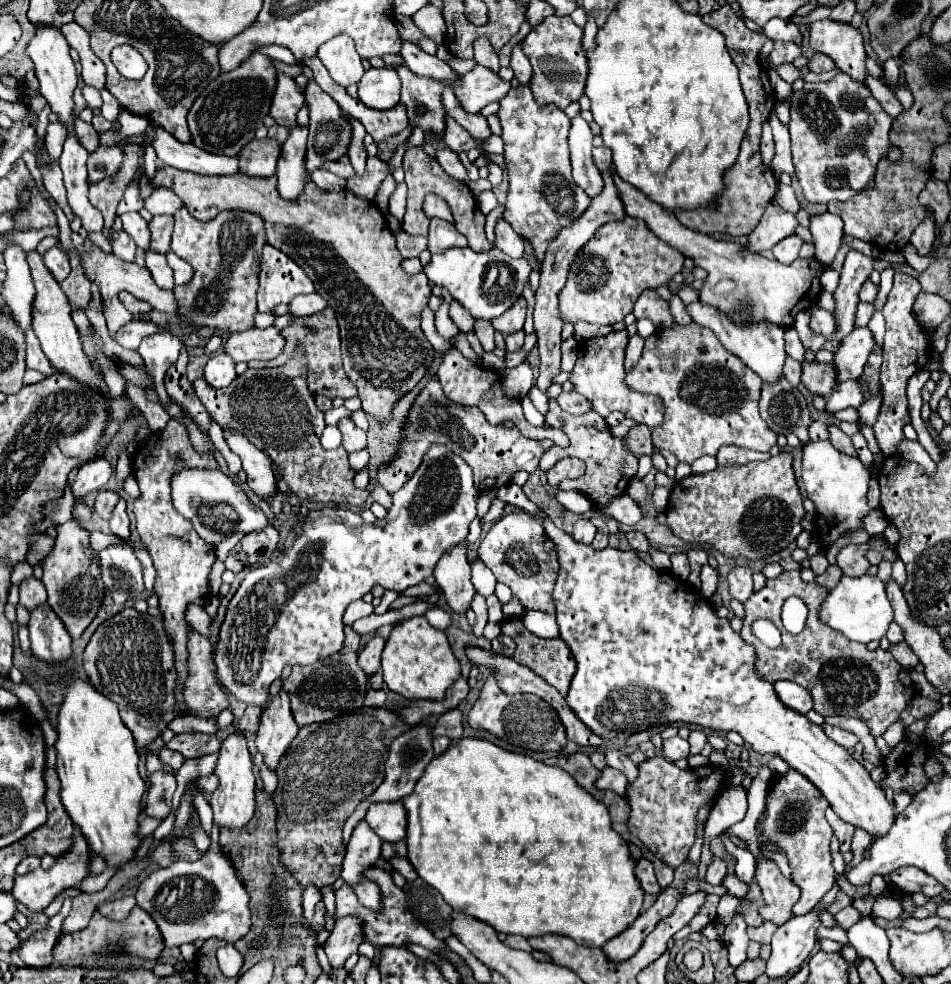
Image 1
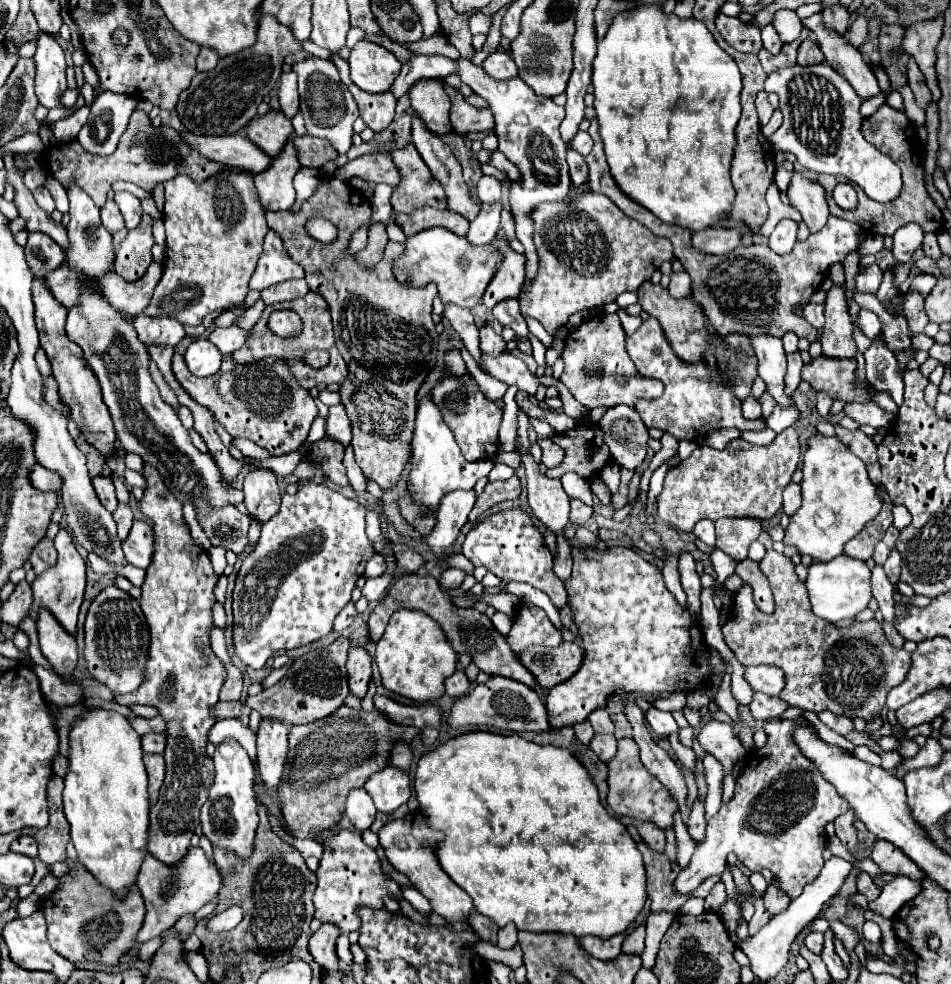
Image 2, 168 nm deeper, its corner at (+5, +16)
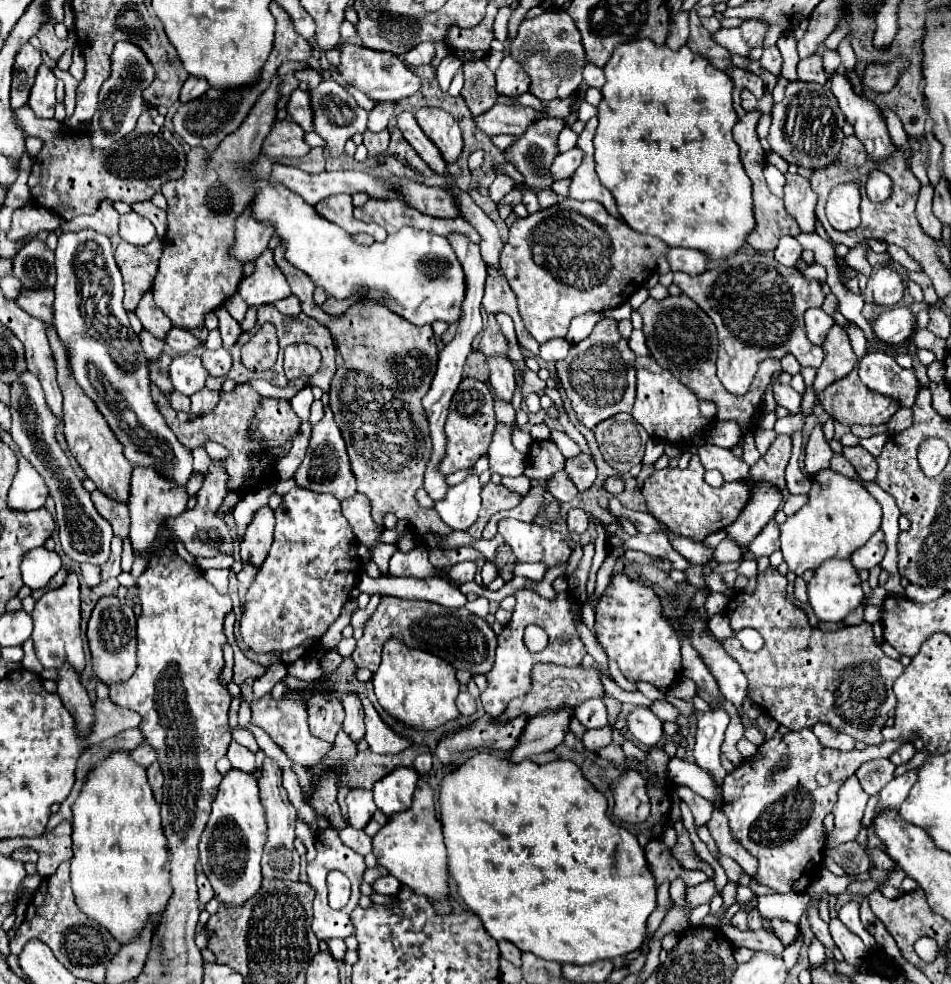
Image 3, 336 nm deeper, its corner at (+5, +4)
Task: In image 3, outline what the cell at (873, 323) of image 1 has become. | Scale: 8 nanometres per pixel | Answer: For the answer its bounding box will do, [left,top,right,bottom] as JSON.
[858,352,918,406]

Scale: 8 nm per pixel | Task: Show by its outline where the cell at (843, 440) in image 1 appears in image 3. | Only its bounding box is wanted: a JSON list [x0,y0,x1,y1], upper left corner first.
[842,446,876,482]

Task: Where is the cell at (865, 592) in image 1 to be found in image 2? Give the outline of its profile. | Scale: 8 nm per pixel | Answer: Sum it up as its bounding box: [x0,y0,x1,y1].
[806,554,870,622]

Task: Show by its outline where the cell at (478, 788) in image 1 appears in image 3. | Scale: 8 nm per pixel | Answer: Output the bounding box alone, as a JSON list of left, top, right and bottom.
[440,752,656,964]

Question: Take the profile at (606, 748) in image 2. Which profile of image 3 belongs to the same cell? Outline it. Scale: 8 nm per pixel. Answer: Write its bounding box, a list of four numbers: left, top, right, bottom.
[584,726,612,754]

